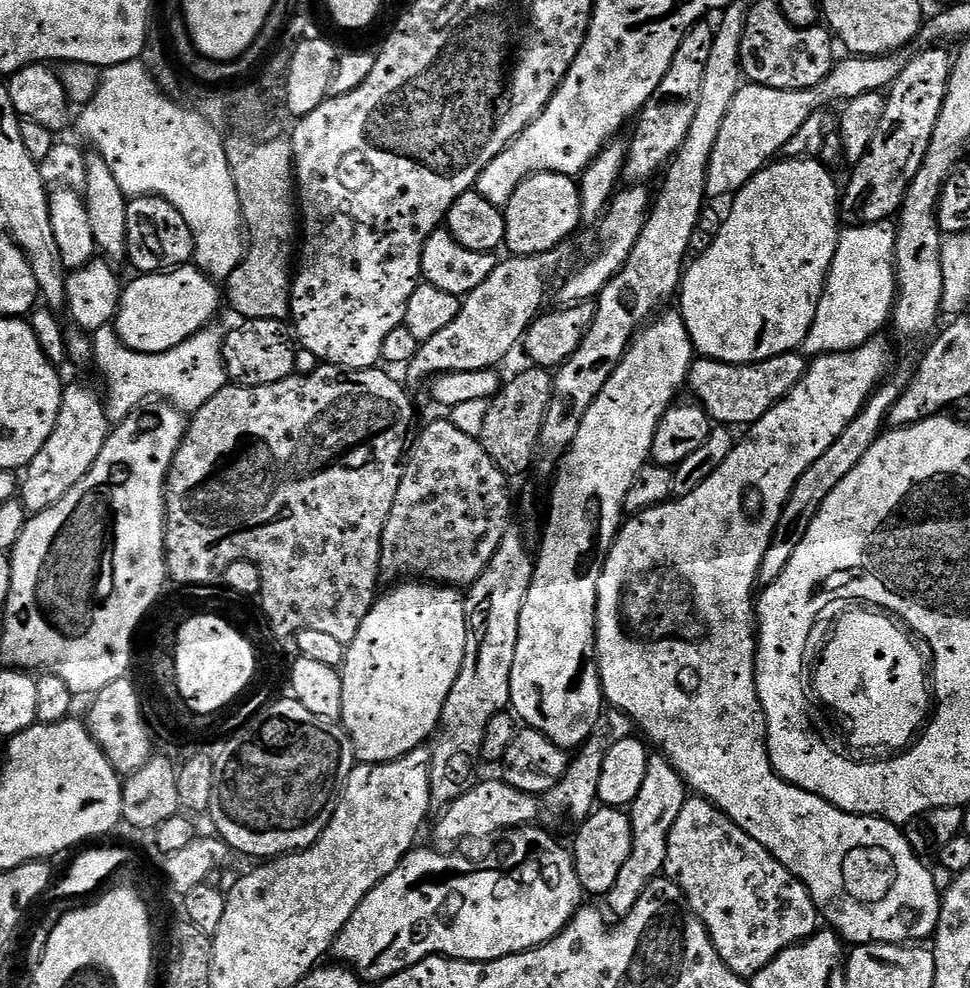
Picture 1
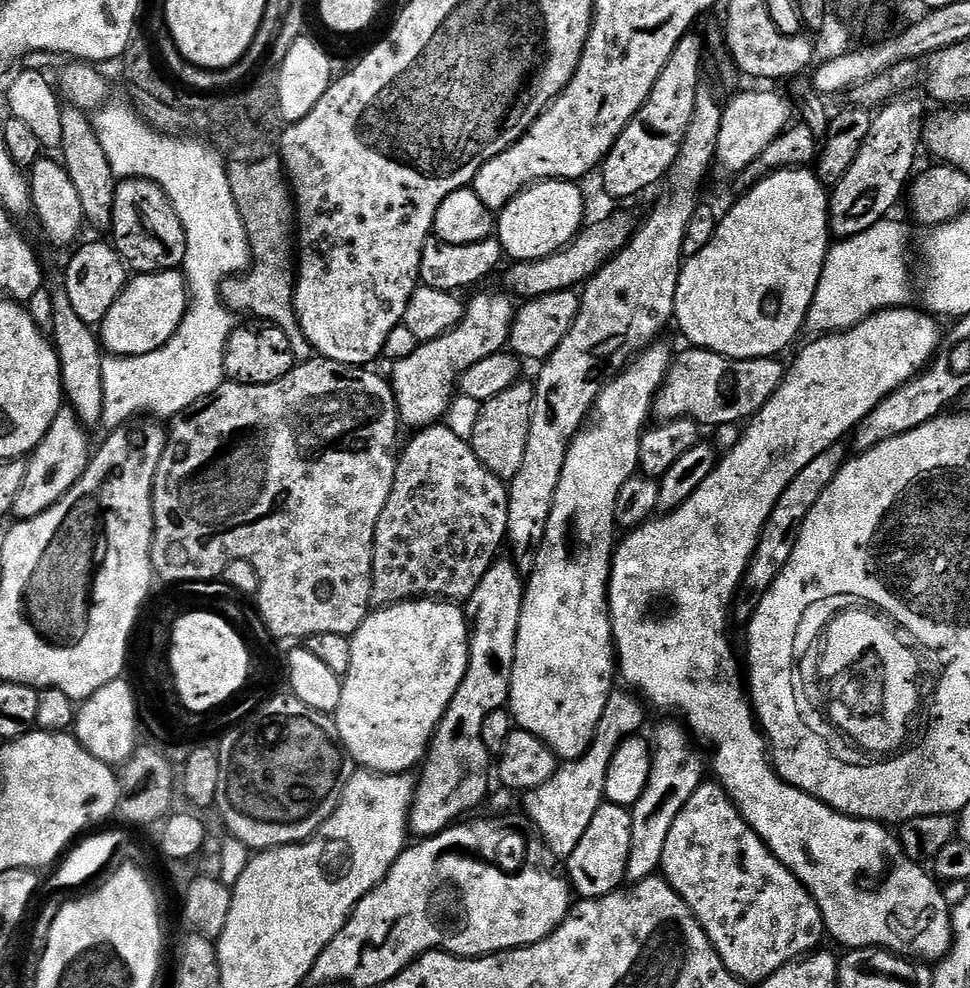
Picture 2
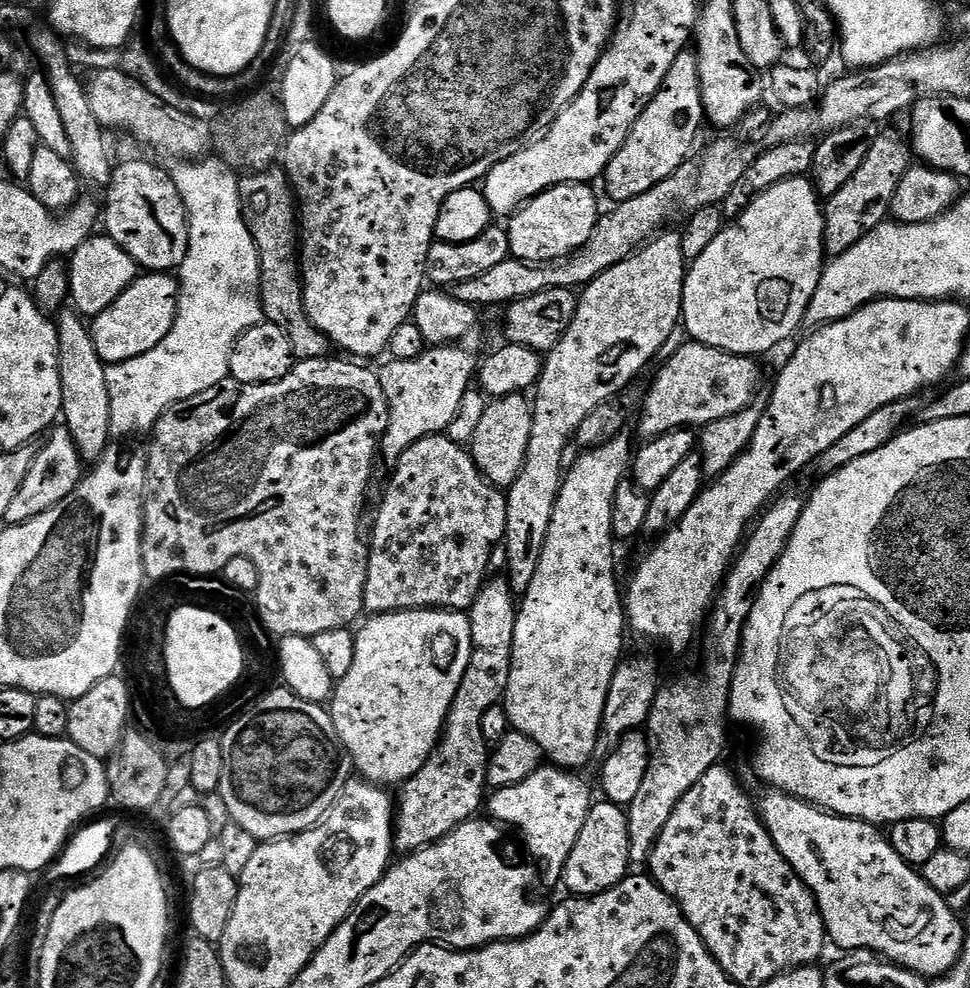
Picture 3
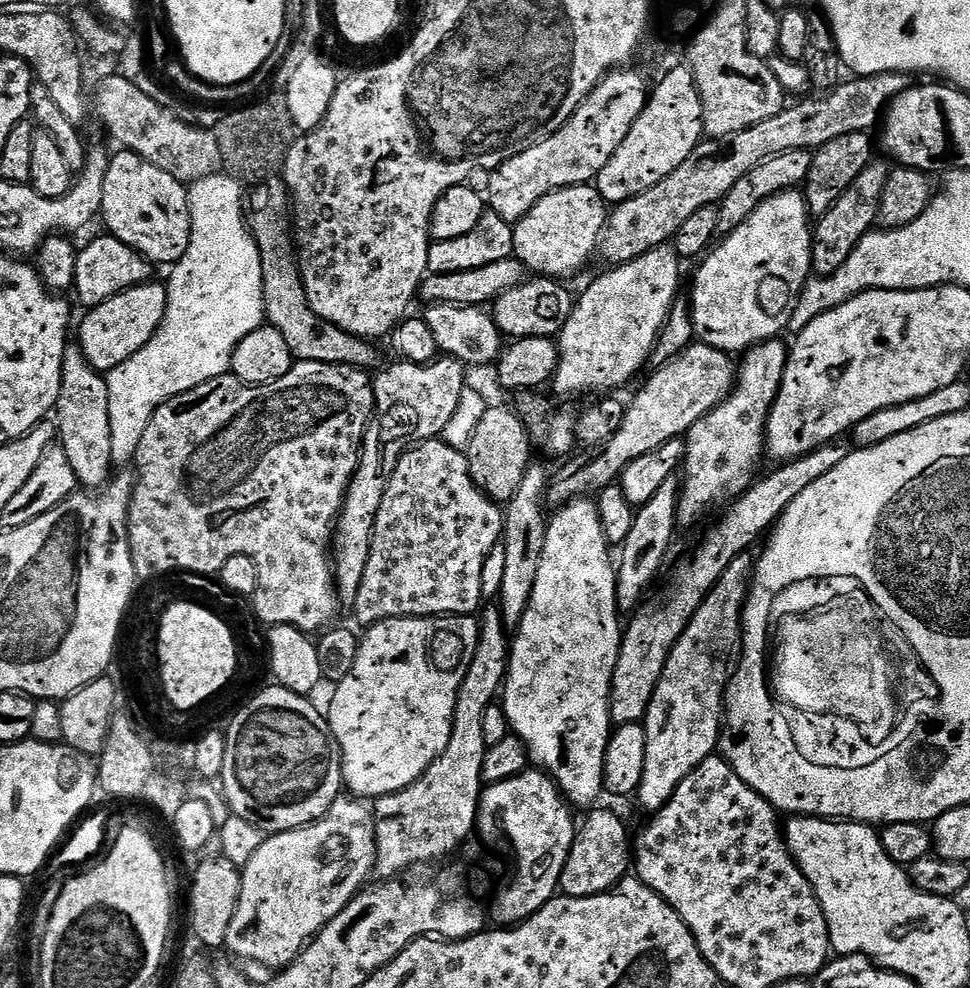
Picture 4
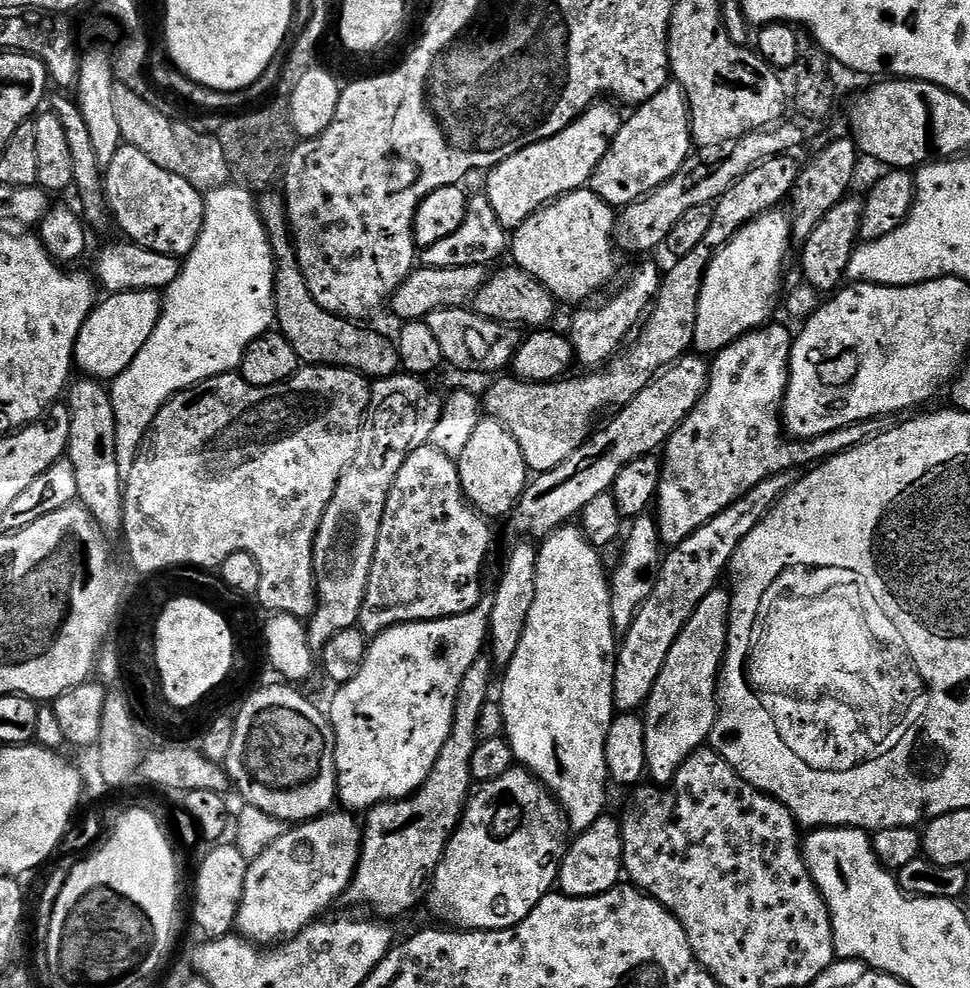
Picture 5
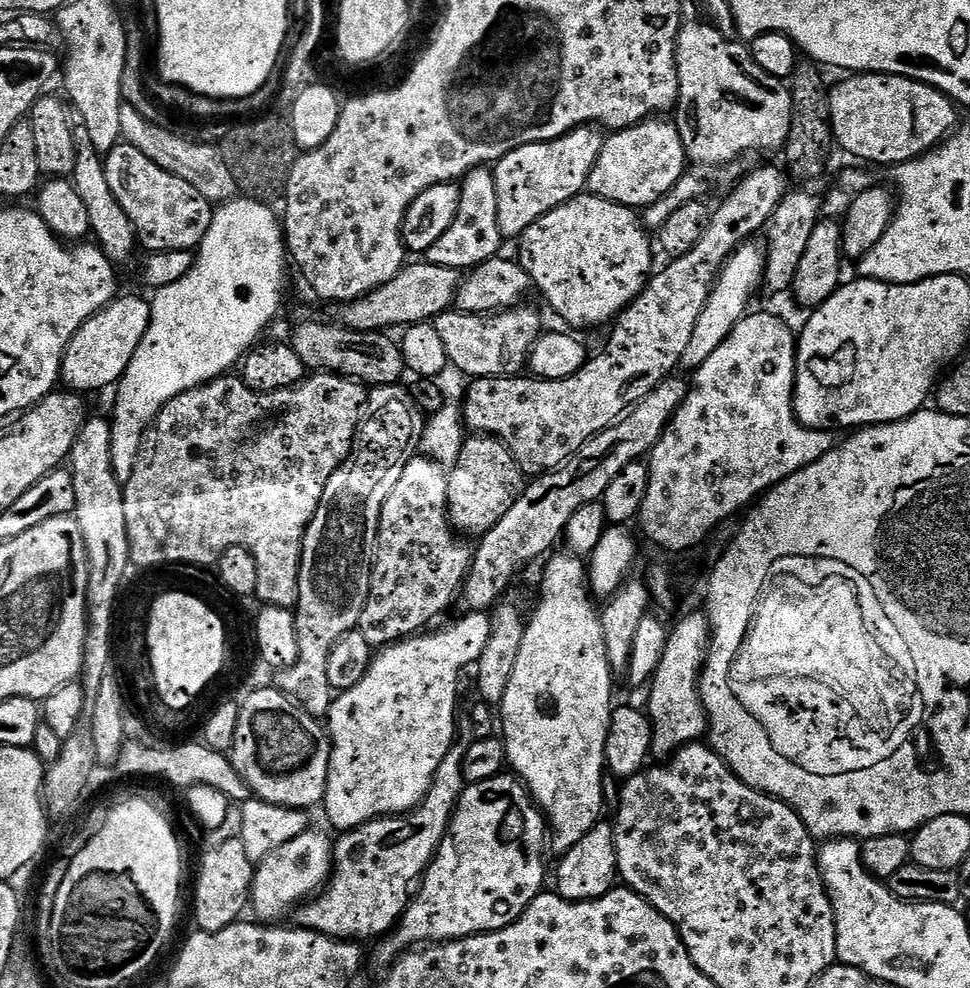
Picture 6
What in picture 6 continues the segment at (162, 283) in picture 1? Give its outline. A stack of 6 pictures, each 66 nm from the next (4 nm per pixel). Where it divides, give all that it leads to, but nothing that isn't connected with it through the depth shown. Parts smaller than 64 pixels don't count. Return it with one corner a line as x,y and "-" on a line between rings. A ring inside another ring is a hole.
123,296
91,316
74,334
74,338
70,338
60,363
60,379
65,389
77,394
100,392
103,388
111,389
119,385
120,379
126,374
126,366
130,366
134,350
138,350
142,338
146,338
152,306
147,299

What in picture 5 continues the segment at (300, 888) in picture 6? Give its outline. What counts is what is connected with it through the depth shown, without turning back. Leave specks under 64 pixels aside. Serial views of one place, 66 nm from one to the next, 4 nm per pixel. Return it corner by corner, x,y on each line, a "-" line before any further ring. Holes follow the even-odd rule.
336,811
289,827
260,857
249,863
234,925
245,940
257,946
275,946
290,940
309,924
319,921
323,917
320,915
347,893
360,861
362,824
347,811

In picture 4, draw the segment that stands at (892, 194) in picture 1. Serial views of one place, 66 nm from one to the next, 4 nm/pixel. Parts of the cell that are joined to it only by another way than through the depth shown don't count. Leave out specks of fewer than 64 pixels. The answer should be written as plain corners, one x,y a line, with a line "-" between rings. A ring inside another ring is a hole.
880,158
873,159
862,170
862,174
858,174
858,178
854,178
854,182
846,186
846,194
842,194
842,198
838,198
838,202
834,202
834,206
830,206
830,210
826,210
826,214
815,221
812,234
812,270
817,277
834,274
838,266
842,266
842,262
846,262
850,254
854,254
854,246
858,246
860,239
873,231
889,171
889,165
884,165

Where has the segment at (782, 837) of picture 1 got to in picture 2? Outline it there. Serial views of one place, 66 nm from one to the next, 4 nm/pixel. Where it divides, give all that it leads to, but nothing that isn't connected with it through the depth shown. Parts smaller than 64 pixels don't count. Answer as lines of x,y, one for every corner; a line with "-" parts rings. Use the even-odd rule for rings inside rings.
912,307
888,308
885,312
876,312
863,323
854,328
848,328
845,332
824,334
813,339
816,340
813,344
806,345
797,354
792,368
790,364
785,373
782,386
772,395
770,402
766,402
766,406
762,406
762,410
752,417
750,423
743,429
739,442
723,453
722,459
710,474
710,478
706,478
706,482
702,482
702,486
698,486
698,490
694,490
694,494
690,494
688,501
682,506
678,506
675,512
666,512
647,520
640,527
631,529
625,535
628,537
621,544
619,541
615,545
612,554
612,573
608,579
608,613
612,619
612,641
616,644
615,661
618,665
619,679
624,679
629,684
625,685
639,693
649,705
652,703
654,707
661,708
664,712
680,711
684,715
682,720
689,733
697,741
699,741
698,739
705,740
712,747
710,772
711,775
712,772
716,775
713,776
715,783
724,789
724,793
731,798
732,804
740,811
743,820
756,831
758,838
762,838
762,842
780,859
782,866
790,869
812,893
814,902
824,919
825,933
829,937
833,936
838,943
845,944
845,949
848,950
871,946
895,952
905,958
915,958
920,962
938,962
952,946
952,913
949,901
944,901
944,896
940,893
941,885
927,871
924,873
925,869
921,865
905,856
899,839
893,833
891,836
888,833
891,831
883,823
875,820
857,820
855,816
846,816
842,812
836,812
829,804
823,804
818,797
790,786
776,773
776,769
770,763
770,745
763,731
758,727
756,713
746,691
745,681
742,679
741,661
740,664
736,661
732,640
728,637
728,615
731,614
732,608
734,612
734,601
740,591
740,583
747,572
754,550
758,546
762,530
766,526
778,498
782,498
782,490
786,490
786,486
790,486
790,482
794,482
794,474
798,474
798,470
802,470
802,466
814,462
814,458
818,458
818,454
822,454
833,444
841,443
845,439
843,436
848,431
849,435
863,422
866,414
870,414
870,410
874,410
874,406
878,406
878,402
885,400
891,392
898,390
908,380
913,380
919,372
924,371
932,363
933,356
940,351
942,347
941,321
927,311
925,311
926,313
919,312
918,309

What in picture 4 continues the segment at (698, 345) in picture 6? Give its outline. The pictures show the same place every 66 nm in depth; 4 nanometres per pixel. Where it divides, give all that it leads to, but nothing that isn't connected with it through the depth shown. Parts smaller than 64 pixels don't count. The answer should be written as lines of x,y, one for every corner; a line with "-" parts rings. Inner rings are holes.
803,191
777,192
762,202
762,206
758,206
758,210
754,210
754,214
750,214
742,226
723,237
699,261
700,269
696,272
696,281
692,284
692,296
690,295
695,339
729,354
740,354
761,344
763,340
777,339
781,335
780,331
783,333
787,329
792,305
796,303
801,288
813,275
812,234
810,209
804,200

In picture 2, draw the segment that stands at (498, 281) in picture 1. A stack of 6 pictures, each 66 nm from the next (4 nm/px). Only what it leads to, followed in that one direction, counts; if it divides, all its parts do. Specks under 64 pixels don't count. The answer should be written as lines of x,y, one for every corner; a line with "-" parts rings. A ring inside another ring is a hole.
479,292
475,293
477,296
472,301
467,301
466,311
458,326
438,338
421,342
410,358
402,358
391,365
390,383
392,393
396,395
400,418
412,430
441,423
448,415
448,407
454,399
454,385
462,373
470,370
474,362
482,362
482,358
490,358
490,354
509,347
512,320
517,310
517,305
512,304
513,297
504,292

